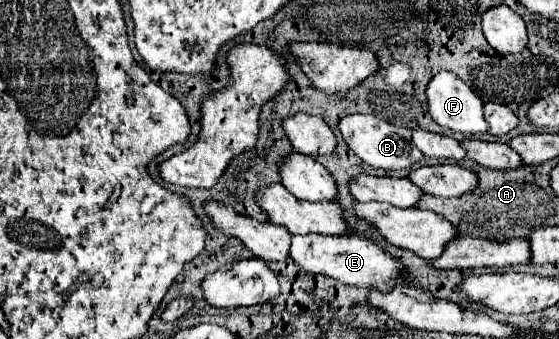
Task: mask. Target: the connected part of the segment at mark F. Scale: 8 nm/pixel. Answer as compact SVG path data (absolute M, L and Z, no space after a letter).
M438 72L426 88L428 112L436 124L460 134L484 134L488 124L482 114L482 100L452 72Z

